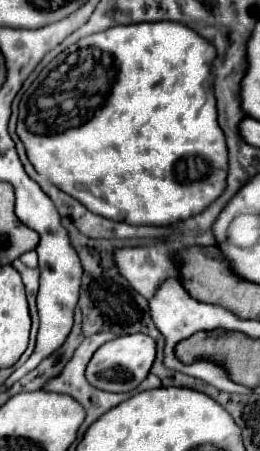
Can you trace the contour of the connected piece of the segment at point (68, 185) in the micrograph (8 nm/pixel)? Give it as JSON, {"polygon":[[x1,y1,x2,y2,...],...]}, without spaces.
{"polygon":[[150,22,150,24,130,24,130,26,114,26,94,36,86,36,76,44,68,46,62,54,58,54,48,68,42,72,38,80,24,92,20,102,20,116,16,132,26,146,26,154,34,164,36,172,46,176,52,184,62,188,62,192,74,196,78,202,86,204,90,212,106,216,110,220,122,218,150,218,150,226,170,226,176,220,188,220,208,208,226,188,226,138,222,136,222,128,218,128,218,112,214,112,214,74,210,64,214,64,214,46,206,44,198,32,186,28,184,24,174,22]]}

